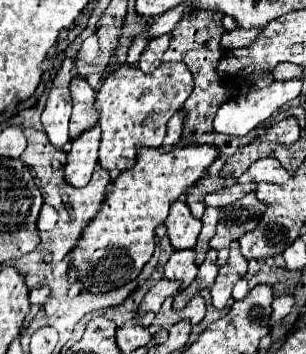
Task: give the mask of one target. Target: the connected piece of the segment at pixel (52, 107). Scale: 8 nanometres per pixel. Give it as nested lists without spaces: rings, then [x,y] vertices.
[[[66,59],[52,81],[52,89],[50,89],[46,107],[42,111],[44,131],[56,149],[62,149],[66,143],[70,143],[68,121],[70,121],[70,111],[72,111],[72,99],[70,99],[68,83],[74,75],[76,75],[74,61]]]

